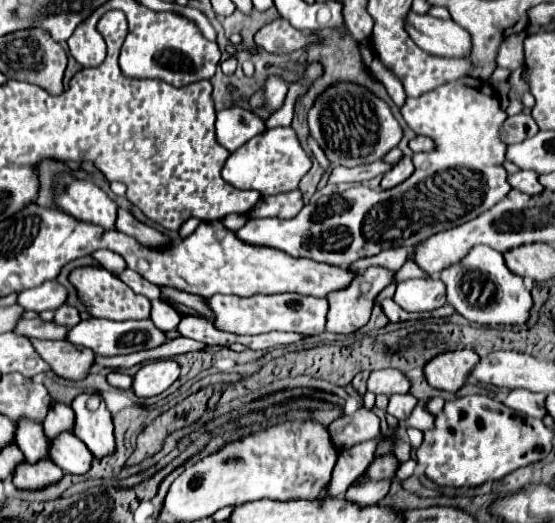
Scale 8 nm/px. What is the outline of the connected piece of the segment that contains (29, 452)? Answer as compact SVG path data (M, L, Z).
M18 423L16 445L24 451L28 463L38 463L50 457L50 439L44 435L40 423Z

